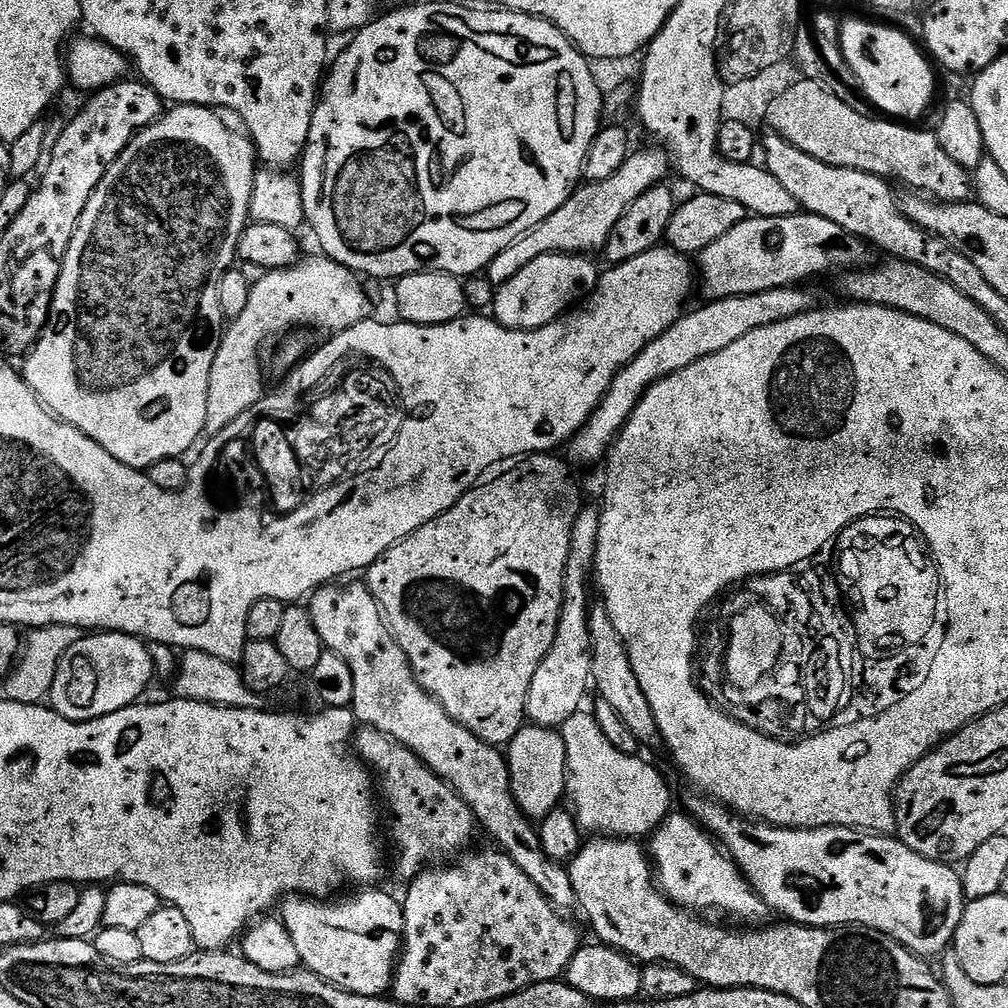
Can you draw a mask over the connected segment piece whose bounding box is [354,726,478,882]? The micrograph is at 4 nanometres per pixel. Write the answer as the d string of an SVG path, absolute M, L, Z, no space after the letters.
M360 726L354 732L354 751L374 773L383 811L385 808L392 819L388 836L396 851L396 872L404 882L412 881L419 872L425 871L429 862L436 862L439 856L448 856L451 852L463 853L471 845L468 843L472 835L478 832L472 808L410 749L378 730Z

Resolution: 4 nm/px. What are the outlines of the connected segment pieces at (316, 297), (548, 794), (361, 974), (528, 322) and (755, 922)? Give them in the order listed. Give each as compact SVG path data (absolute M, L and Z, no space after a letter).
M315 254L315 255L316 256L310 257L309 260L301 259L299 262L293 264L291 268L277 268L275 270L265 271L264 277L262 278L262 282L253 284L252 289L250 290L250 298L248 299L248 301L246 301L246 310L242 310L242 314L238 314L238 318L234 321L231 321L231 323L229 323L227 327L225 327L224 336L220 339L220 345L218 346L218 350L216 351L216 357L214 358L214 366L210 366L210 386L208 387L208 397L206 398L206 422L204 423L204 432L207 433L209 437L212 437L212 438L219 437L221 433L223 433L225 430L228 430L231 427L232 423L234 422L234 418L238 418L239 416L249 415L249 413L252 412L253 409L256 408L257 405L259 405L261 401L265 399L265 397L263 397L264 396L264 372L262 369L260 369L260 351L263 350L264 343L266 343L267 340L271 338L271 336L281 335L280 337L283 337L285 334L288 334L288 333L283 334L283 332L288 332L291 330L291 328L321 328L322 331L328 332L324 334L335 334L335 333L341 332L342 330L350 330L350 326L358 326L358 322L362 322L363 320L369 319L369 317L373 315L372 300L370 297L367 296L366 293L364 293L364 288L362 285L360 285L360 283L362 283L361 277L357 275L357 273L354 273L351 270L349 270L349 268L347 268L346 266L342 266L338 262L334 262L328 256L325 256L323 254Z
M525 726L506 746L508 773L512 779L512 797L524 815L533 822L546 818L565 799L567 782L566 746L554 728Z
M356 890L353 896L336 900L333 904L328 898L305 898L293 894L283 901L280 919L298 950L301 965L307 971L350 994L383 997L392 985L396 962L400 958L400 945L404 939L404 910L397 897L395 900L388 892L372 891L376 890Z
M555 252L534 258L522 266L510 282L496 288L491 315L502 326L514 330L534 330L554 322L596 289L598 271L592 260L595 259L571 252Z
M669 815L651 834L650 841L652 841L650 860L654 865L654 879L660 891L672 903L697 914L708 914L711 908L717 908L718 911L733 916L736 919L733 921L743 922L748 926L760 926L769 919L767 916L770 916L770 909L749 886L740 872L740 867L717 843L712 833L701 828L691 816Z

